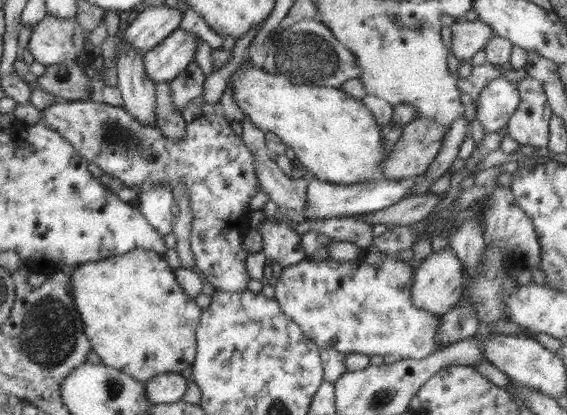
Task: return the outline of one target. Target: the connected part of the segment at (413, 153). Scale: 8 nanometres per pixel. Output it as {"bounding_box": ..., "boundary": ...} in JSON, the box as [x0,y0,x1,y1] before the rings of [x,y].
{"bounding_box":[381,115,444,180],"boundary":[[[417,115],[402,128],[400,138],[381,167],[381,176],[388,180],[407,180],[424,174],[439,155],[444,130],[433,118]]]}

